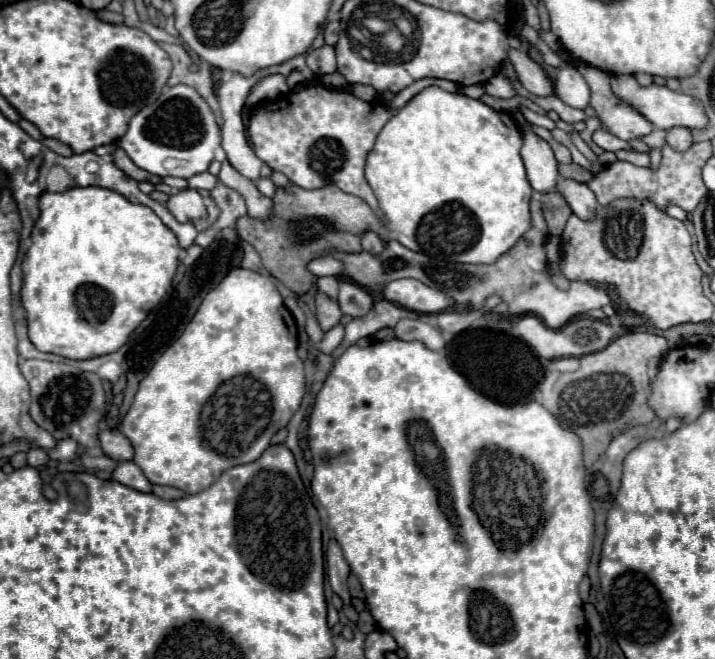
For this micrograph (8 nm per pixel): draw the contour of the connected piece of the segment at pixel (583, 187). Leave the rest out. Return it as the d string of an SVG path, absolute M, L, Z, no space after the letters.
M563 180L561 192L571 206L573 214L577 214L581 220L593 220L599 208L599 202L595 200L595 194L589 190L587 184L575 182L575 180Z

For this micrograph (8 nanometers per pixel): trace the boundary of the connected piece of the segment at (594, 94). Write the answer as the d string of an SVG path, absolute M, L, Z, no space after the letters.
M579 64L577 70L585 76L591 88L591 106L611 134L621 140L633 140L643 138L653 130L653 124L639 110L613 94L609 74L587 64Z

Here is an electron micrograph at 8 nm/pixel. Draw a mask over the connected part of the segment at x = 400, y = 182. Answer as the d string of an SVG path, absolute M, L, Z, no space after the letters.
M429 86L425 90L421 90L417 96L413 96L379 132L373 150L367 156L367 164L365 164L365 178L369 182L369 186L373 188L379 208L383 212L383 216L387 218L387 226L391 232L391 238L401 242L403 246L407 246L413 252L423 252L427 254L435 254L431 258L435 260L443 260L443 262L469 262L469 264L493 264L495 260L499 260L505 252L509 252L517 240L527 232L527 228L531 226L531 214L529 214L529 200L533 196L533 190L527 182L525 176L525 166L521 160L521 146L523 146L523 136L517 130L515 122L505 118L501 112L489 108L487 104L483 104L481 100L473 100L461 92L451 94L445 92L439 86Z

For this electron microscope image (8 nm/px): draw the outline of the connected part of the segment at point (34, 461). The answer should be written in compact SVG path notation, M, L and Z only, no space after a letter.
M31 448L27 452L27 462L29 462L29 466L45 466L49 462L49 456L41 448Z

